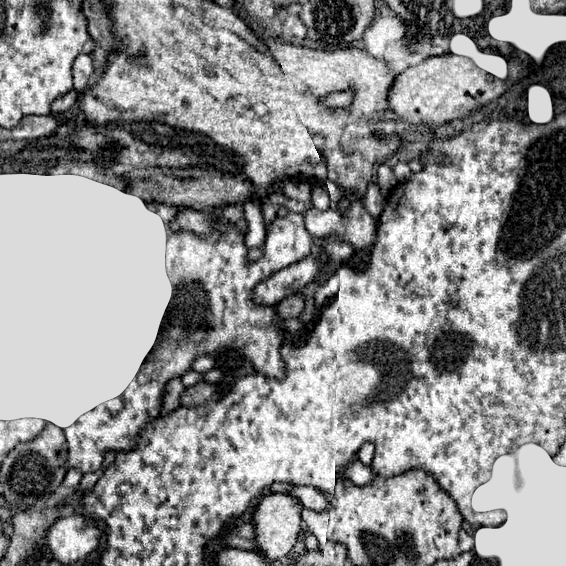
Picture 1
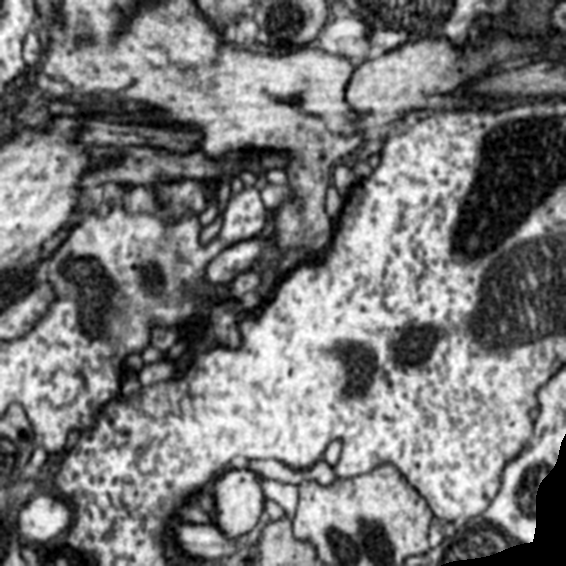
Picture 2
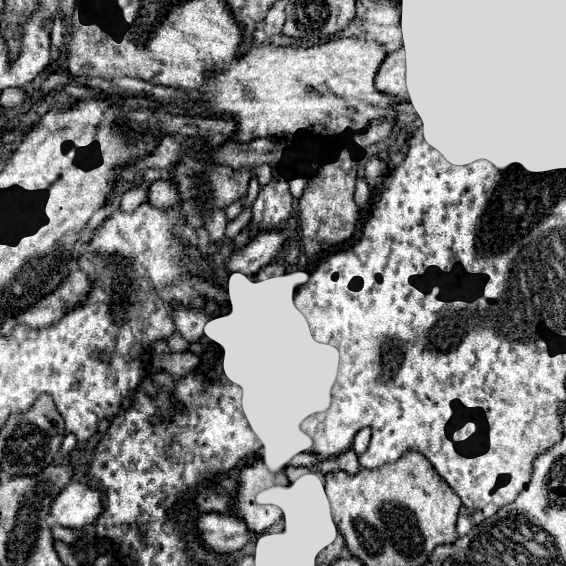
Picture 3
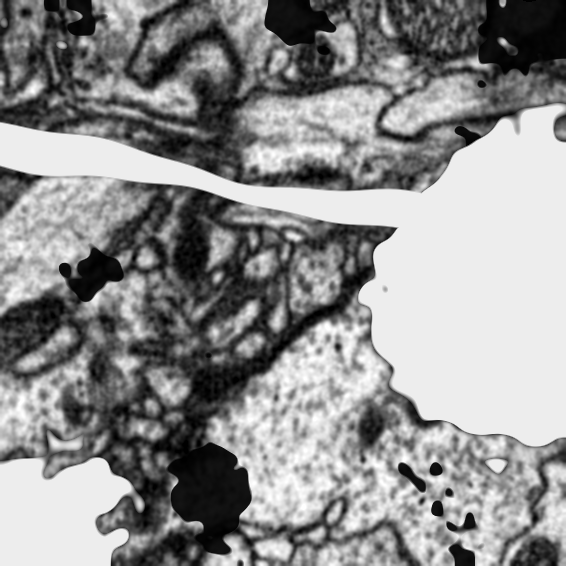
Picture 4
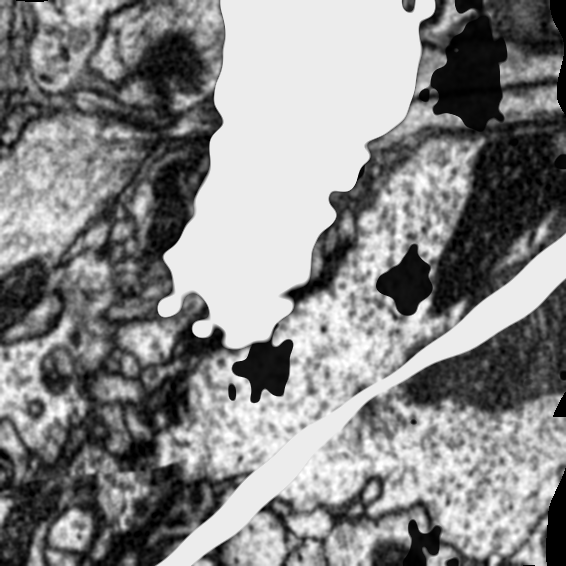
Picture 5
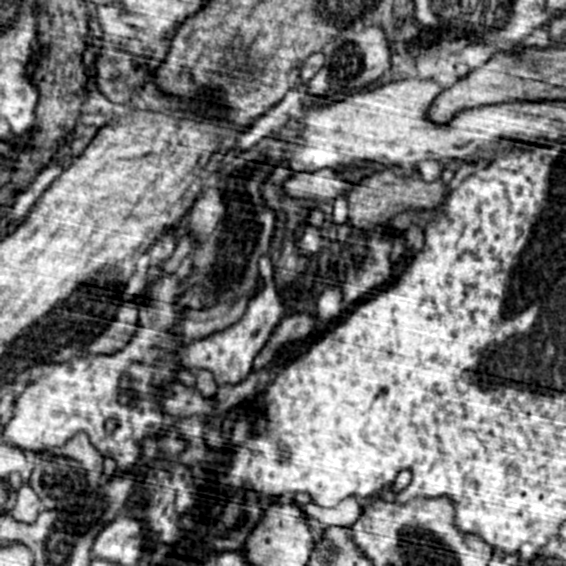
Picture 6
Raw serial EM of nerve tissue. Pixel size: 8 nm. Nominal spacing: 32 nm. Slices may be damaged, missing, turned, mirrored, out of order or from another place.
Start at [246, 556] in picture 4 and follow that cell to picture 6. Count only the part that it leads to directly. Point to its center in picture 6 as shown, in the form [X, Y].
[278, 549]

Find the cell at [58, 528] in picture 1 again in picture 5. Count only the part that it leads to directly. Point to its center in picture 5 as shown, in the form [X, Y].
[75, 532]

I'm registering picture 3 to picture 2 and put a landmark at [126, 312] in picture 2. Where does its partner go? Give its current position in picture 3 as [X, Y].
[154, 301]

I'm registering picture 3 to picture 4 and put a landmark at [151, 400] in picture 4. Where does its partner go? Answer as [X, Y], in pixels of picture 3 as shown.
[173, 336]

